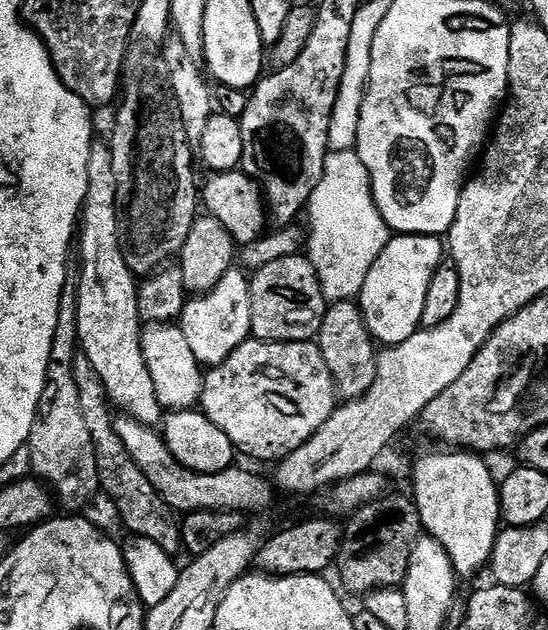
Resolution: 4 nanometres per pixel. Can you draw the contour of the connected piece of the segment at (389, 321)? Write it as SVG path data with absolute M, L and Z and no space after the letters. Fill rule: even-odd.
M391 235L384 250L364 276L360 297L362 317L370 335L379 345L389 346L408 342L412 334L422 328L424 297L428 294L428 282L432 274L444 263L444 244L436 236Z

